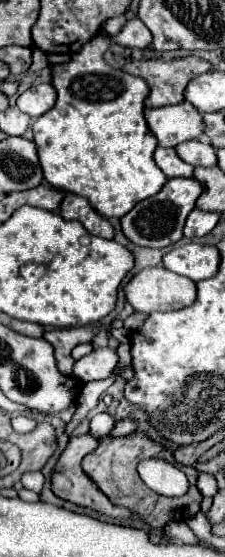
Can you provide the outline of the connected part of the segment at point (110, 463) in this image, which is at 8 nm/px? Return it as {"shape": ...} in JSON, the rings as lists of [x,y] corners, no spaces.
{"shape":[[[136,431],[136,433],[130,433],[126,437],[102,437],[102,443],[98,445],[98,449],[84,457],[82,469],[100,487],[100,491],[108,495],[108,499],[114,505],[126,507],[126,509],[138,513],[140,519],[144,523],[148,523],[150,527],[154,527],[154,529],[162,529],[170,521],[187,520],[193,517],[201,509],[202,501],[202,495],[196,487],[198,471],[192,469],[192,467],[178,465],[178,469],[182,469],[186,473],[188,481],[190,481],[190,491],[182,497],[164,497],[164,495],[158,495],[158,493],[150,491],[144,485],[144,481],[140,479],[140,475],[136,471],[136,465],[144,459],[164,459],[164,461],[174,463],[174,457],[168,451],[164,451],[162,445],[150,441],[148,437],[144,437],[142,433]]]}

